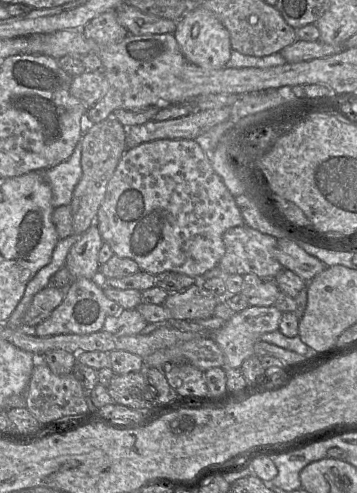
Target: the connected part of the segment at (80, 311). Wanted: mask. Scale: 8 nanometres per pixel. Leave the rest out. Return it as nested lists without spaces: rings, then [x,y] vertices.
[[[76,278],[65,290],[62,303],[57,306],[51,315],[30,329],[37,336],[53,336],[59,334],[91,334],[102,330],[108,316],[118,314],[123,308],[109,299],[96,280]]]

